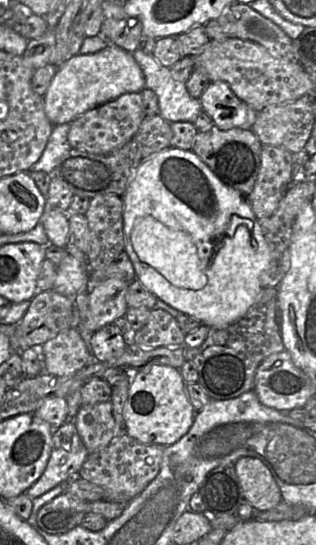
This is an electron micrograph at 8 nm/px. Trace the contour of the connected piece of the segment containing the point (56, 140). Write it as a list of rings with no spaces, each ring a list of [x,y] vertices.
[[[70,123],[53,125],[47,144],[38,158],[29,168],[30,171],[50,173],[59,163],[61,157],[71,149],[67,139]]]

